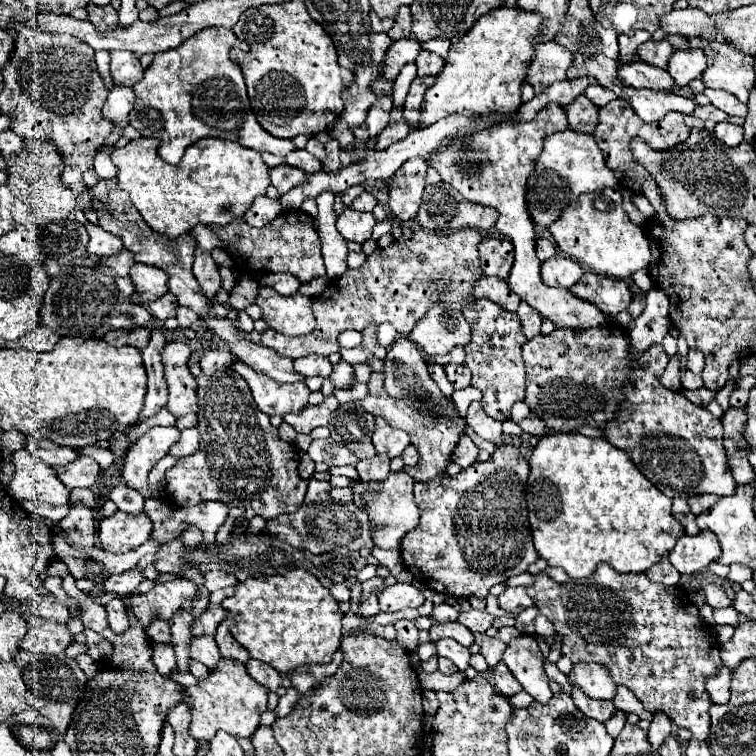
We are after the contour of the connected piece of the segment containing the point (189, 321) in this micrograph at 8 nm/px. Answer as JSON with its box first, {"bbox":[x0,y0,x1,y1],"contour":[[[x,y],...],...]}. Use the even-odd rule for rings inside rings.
{"bbox":[176,306,198,328],"contour":[[[178,306],[176,318],[180,322],[180,328],[190,328],[190,326],[194,326],[198,322],[198,314],[194,314],[194,310],[190,310],[186,306]]]}

